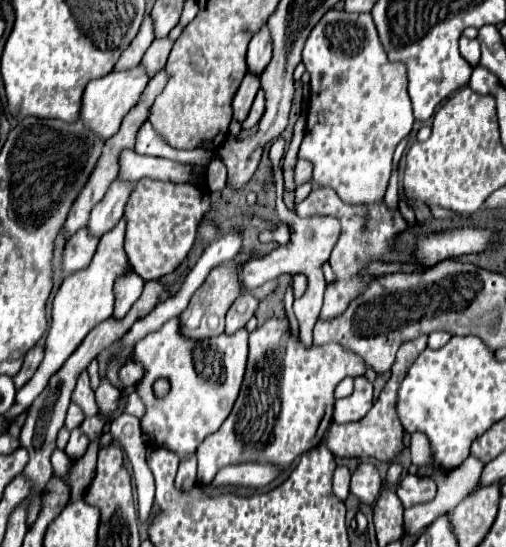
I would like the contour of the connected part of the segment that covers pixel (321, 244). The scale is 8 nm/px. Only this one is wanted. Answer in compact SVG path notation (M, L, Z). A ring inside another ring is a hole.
M269 152L269 157L273 165L276 192L276 212L279 219L288 223L291 228L290 244L288 246L278 246L276 250L272 250L270 254L262 256L262 258L252 258L246 260L240 266L240 284L242 290L252 290L256 286L262 286L264 282L272 280L274 276L280 274L306 274L310 280L310 292L314 294L314 298L318 298L318 302L322 304L322 296L324 296L324 288L326 288L326 280L322 274L322 264L328 260L332 246L336 244L338 236L340 236L340 222L332 216L314 216L314 218L300 218L295 212L290 212L283 201L284 179L282 168L279 165L285 152Z

